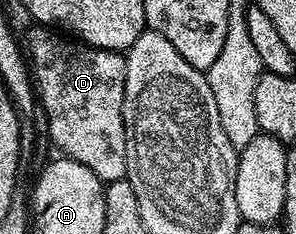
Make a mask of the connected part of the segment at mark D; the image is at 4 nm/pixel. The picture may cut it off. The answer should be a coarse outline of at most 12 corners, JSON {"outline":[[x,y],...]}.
{"outline":[[37,28],[49,138],[102,183],[127,175],[125,54]]}

